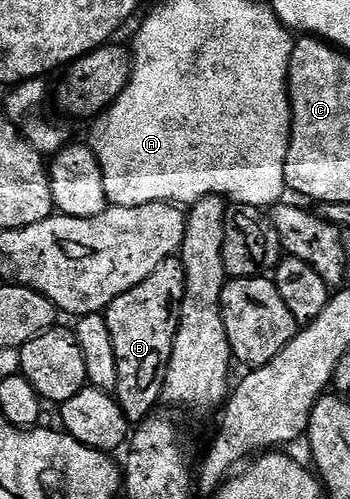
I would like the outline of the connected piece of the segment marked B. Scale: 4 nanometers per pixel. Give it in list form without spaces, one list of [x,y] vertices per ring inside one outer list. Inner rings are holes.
[[[177,257],[170,258],[148,280],[136,284],[124,296],[112,300],[112,304],[104,311],[108,330],[112,332],[112,348],[116,348],[116,372],[118,373],[118,388],[116,397],[124,412],[126,419],[132,424],[141,424],[155,413],[158,402],[163,401],[162,388],[166,385],[166,373],[170,367],[170,355],[168,353],[168,335],[172,330],[172,318],[170,322],[170,309],[181,307],[186,295],[186,273],[181,261]]]

